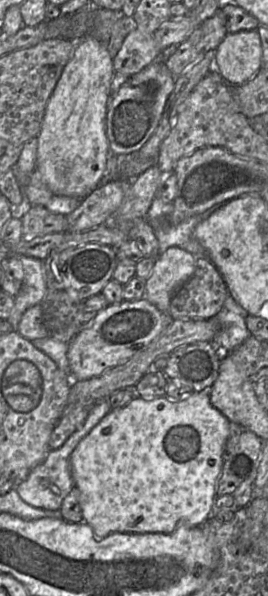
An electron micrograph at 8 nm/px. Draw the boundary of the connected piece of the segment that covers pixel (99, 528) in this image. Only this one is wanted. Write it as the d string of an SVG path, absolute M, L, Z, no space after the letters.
M210 388L192 392L188 397L173 400L167 396L149 398L135 396L126 406L112 409L74 449L70 457L71 475L74 486L79 490L79 503L83 522L93 529L97 537L120 533L172 533L178 525L200 527L211 516L216 499L216 483L222 472L225 459L225 445L231 434L230 421L210 401Z

